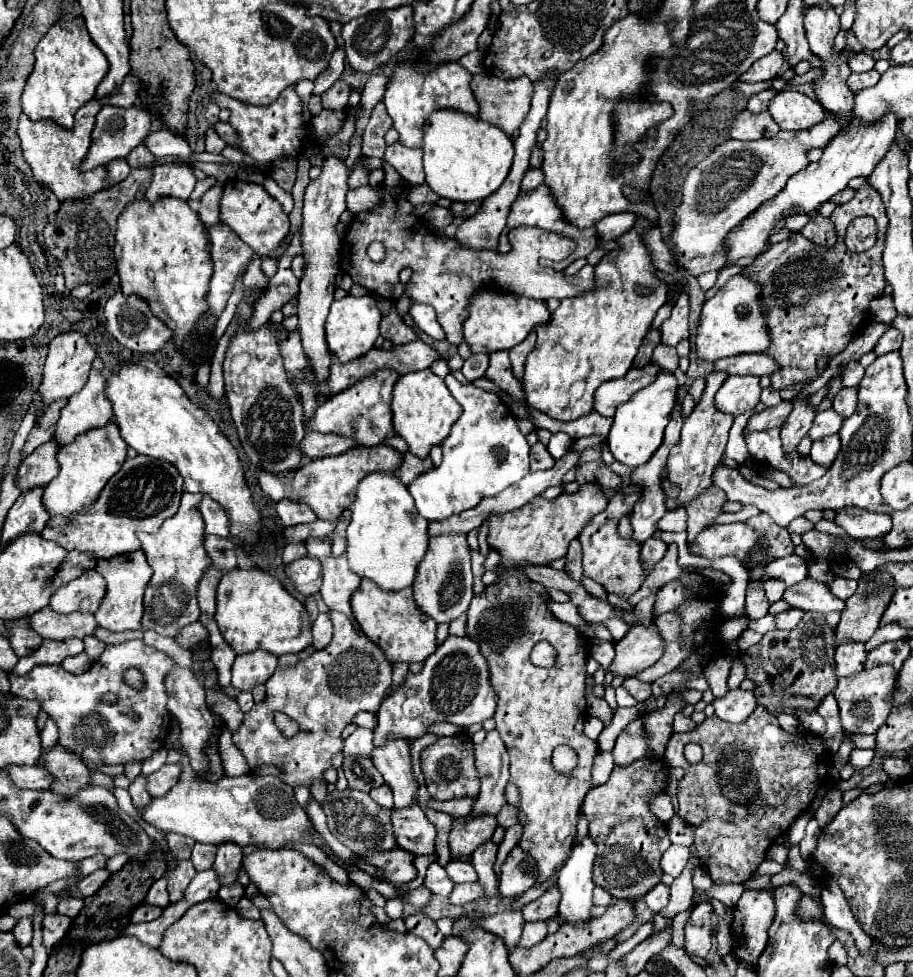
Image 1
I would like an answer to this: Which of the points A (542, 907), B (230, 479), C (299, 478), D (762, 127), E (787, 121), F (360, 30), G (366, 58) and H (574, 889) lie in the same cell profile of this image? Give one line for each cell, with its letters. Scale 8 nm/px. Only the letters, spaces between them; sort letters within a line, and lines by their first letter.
A
B
C
D
E
F G
H

